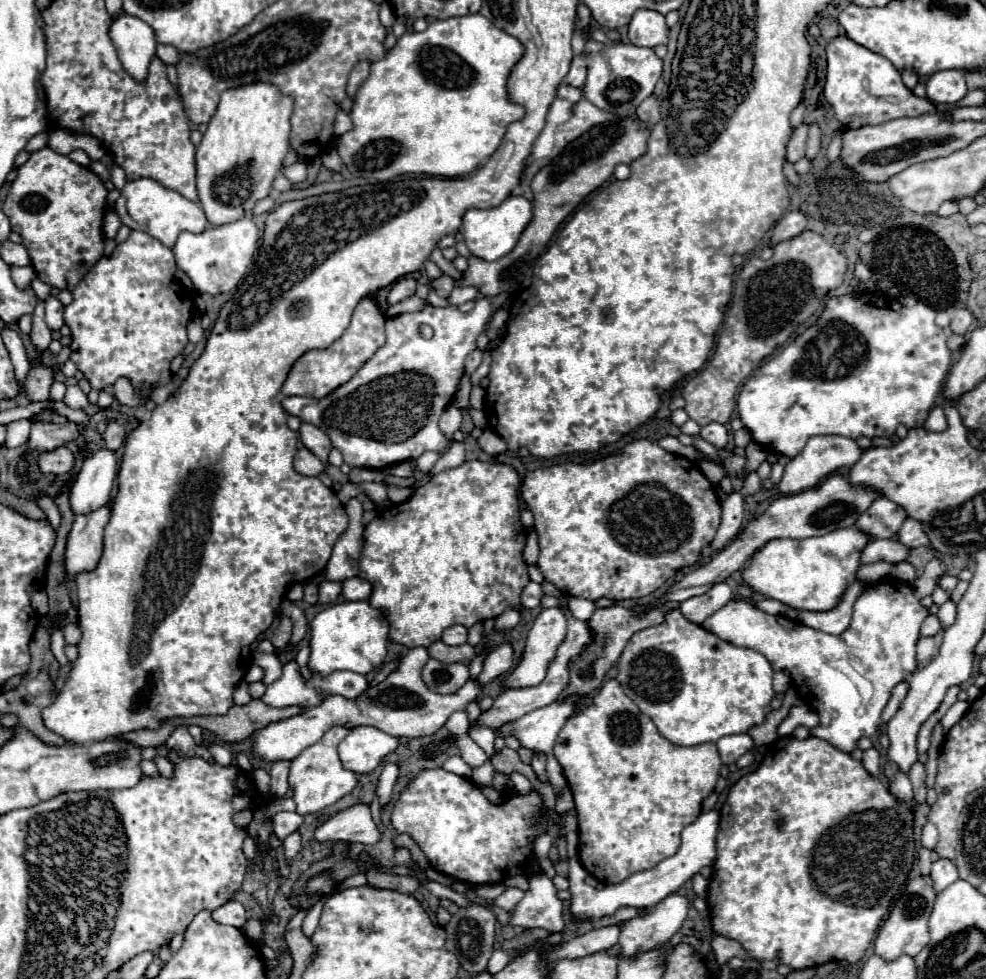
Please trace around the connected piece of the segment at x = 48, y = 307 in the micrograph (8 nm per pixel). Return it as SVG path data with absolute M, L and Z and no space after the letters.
M55 296L45 300L45 322L51 330L59 330L63 326L63 308L65 306Z

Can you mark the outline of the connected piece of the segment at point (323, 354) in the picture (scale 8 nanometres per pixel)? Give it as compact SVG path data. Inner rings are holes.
M363 298L351 318L349 328L345 334L335 340L329 348L323 350L309 350L301 358L295 360L295 364L289 370L289 376L281 388L283 396L309 396L309 398L323 398L341 384L349 382L357 370L383 346L385 342L385 316L375 304L373 298Z

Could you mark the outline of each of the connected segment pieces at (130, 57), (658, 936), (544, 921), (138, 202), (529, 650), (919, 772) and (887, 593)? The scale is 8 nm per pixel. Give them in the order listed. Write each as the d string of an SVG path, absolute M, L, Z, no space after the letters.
M121 12L119 16L111 18L109 38L117 48L123 68L133 78L143 80L147 76L149 62L155 56L155 48L157 48L153 28L141 22L139 18Z
M673 892L665 900L661 900L655 908L651 908L649 914L622 922L619 946L621 946L621 950L625 950L623 956L637 954L637 950L649 950L649 946L657 946L657 942L669 942L669 938L681 928L685 916L687 916L687 910L689 910L687 896L681 892Z
M533 872L529 876L529 890L509 914L509 924L513 928L545 928L553 934L561 932L565 926L563 902L557 896L555 884L543 872Z
M139 178L139 180L127 182L125 188L121 190L119 200L115 202L115 212L121 220L121 224L129 226L131 230L143 230L143 232L151 234L153 238L161 240L169 248L173 248L173 242L177 240L179 232L189 230L189 232L197 234L207 228L205 212L201 210L201 206L197 202L183 198L175 190L169 190L151 178Z
M561 596L561 606L555 608L543 608L541 614L535 618L535 624L529 632L527 644L525 644L525 652L523 658L519 662L519 666L507 676L505 686L509 688L525 688L525 686L535 686L545 678L545 672L549 668L549 662L555 658L557 646L563 642L565 634L567 634L567 618L565 618L565 606L567 606L567 596Z
M915 762L913 770L909 770L909 780L913 784L913 792L915 792L915 802L925 802L925 792L927 792L927 786L925 786L925 766L921 762Z
M895 580L895 584L883 582L883 584L867 586L865 592L855 602L855 612L853 612L853 620L851 620L849 628L839 636L829 636L825 632L811 630L809 626L803 626L785 616L767 614L747 600L731 600L721 610L717 610L713 616L709 616L701 626L705 630L713 632L715 636L719 636L721 640L761 652L773 666L774 672L789 672L795 688L801 690L803 698L807 698L807 702L815 708L815 712L819 712L819 724L815 728L811 728L811 736L833 742L835 748L851 754L857 748L859 738L873 736L877 732L877 728L881 724L881 712L883 712L895 684L903 682L907 674L915 672L915 668L917 668L915 644L919 640L921 622L927 616L929 616L929 612L915 598L913 588L905 582Z

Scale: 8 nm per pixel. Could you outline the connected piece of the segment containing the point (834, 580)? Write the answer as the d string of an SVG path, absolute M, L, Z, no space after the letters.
M857 526L833 530L807 540L779 538L767 542L761 550L757 550L757 554L753 554L749 566L743 570L743 580L755 592L761 592L791 608L827 612L839 604L843 592L855 582L861 552L871 540L873 536L865 534Z

